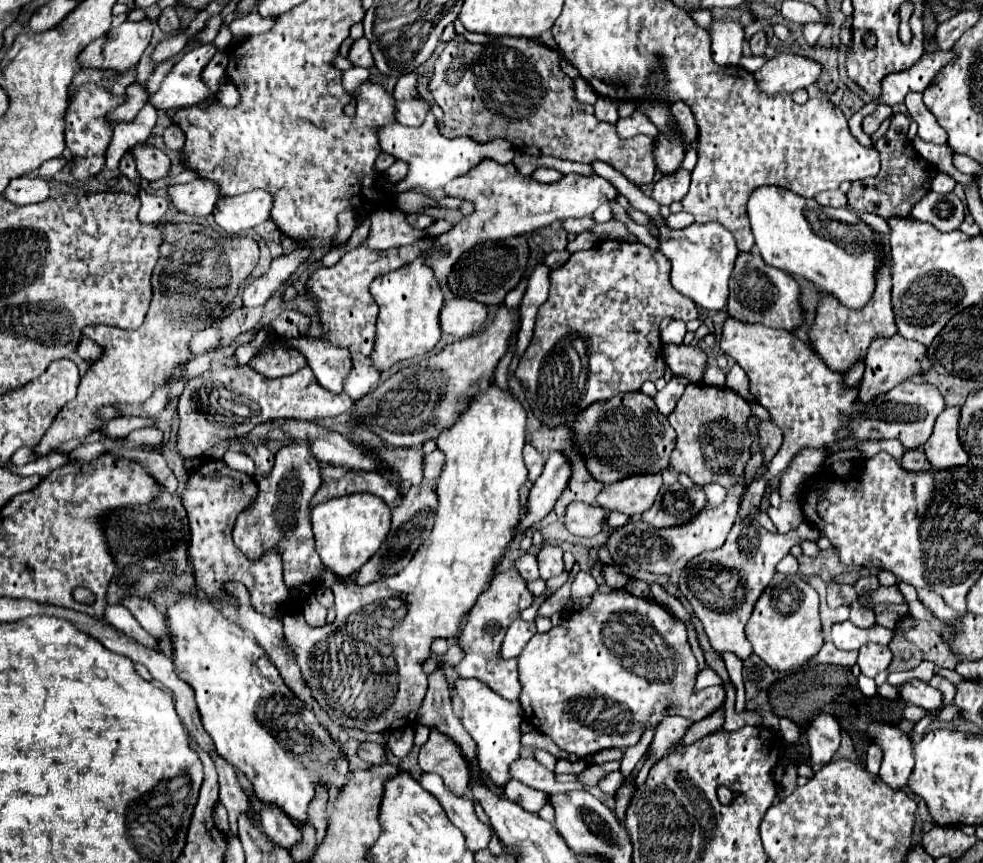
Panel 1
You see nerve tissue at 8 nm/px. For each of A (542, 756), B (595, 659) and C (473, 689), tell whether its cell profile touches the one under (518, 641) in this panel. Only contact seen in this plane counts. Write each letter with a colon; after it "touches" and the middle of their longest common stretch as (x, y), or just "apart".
A: apart
B: touches (526, 643)
C: apart

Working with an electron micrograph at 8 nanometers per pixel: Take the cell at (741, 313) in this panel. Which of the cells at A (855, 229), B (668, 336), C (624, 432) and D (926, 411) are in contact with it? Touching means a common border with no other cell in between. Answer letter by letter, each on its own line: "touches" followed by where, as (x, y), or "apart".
A: touches (771, 265)
B: apart
C: apart
D: touches (760, 323)

